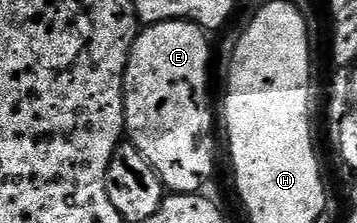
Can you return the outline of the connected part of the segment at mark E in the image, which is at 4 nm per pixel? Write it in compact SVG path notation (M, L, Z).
M165 20L162 24L148 25L144 30L138 31L137 41L129 55L129 64L125 67L125 131L128 143L136 146L139 154L151 162L151 166L165 183L166 189L173 194L197 194L213 176L213 152L209 148L201 148L201 143L209 136L213 128L213 112L209 109L209 40L204 31L196 24L187 20Z

